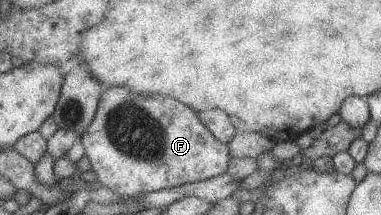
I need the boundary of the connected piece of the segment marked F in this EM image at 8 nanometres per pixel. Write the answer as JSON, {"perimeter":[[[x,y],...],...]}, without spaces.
{"perimeter":[[[109,86],[109,90],[103,89],[102,93],[99,95],[99,102],[97,103],[93,120],[91,120],[91,124],[89,124],[85,132],[79,137],[85,150],[84,154],[90,162],[93,172],[92,176],[99,182],[99,187],[107,187],[116,195],[125,198],[161,189],[178,187],[179,185],[192,183],[193,181],[204,181],[225,173],[228,162],[231,159],[227,145],[215,139],[205,126],[201,124],[201,120],[197,118],[197,115],[198,114],[194,110],[187,108],[185,104],[181,104],[181,102],[177,102],[177,100],[171,100],[171,98],[167,98],[166,96],[159,96],[159,94],[152,94],[151,96],[133,94],[133,92],[129,92],[125,86]]]}

